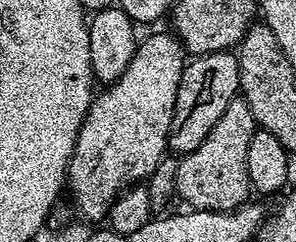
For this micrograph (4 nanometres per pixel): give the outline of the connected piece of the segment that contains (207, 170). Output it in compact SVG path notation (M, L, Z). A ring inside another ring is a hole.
M241 98L229 102L229 106L225 106L225 114L221 114L221 118L217 118L217 126L213 126L213 130L209 130L209 138L205 138L205 142L201 142L201 146L197 146L197 150L193 150L188 156L179 160L179 169L175 175L175 191L178 199L183 199L187 203L184 205L200 212L233 212L242 204L248 203L250 196L247 195L252 195L253 189L249 178L247 151L249 141L253 139L256 130L253 110L249 110L247 103Z

